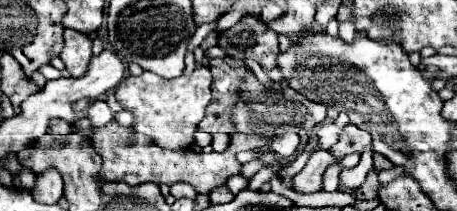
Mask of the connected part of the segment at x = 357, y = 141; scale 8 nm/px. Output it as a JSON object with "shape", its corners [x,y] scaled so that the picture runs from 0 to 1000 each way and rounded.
{"shape":[[[770,588],[753,597],[740,635],[740,673],[722,701],[722,720],[735,739],[735,749],[753,749],[757,730],[770,730],[770,720],[788,720],[796,711],[805,682],[814,682],[814,654],[801,616],[788,616]]]}

